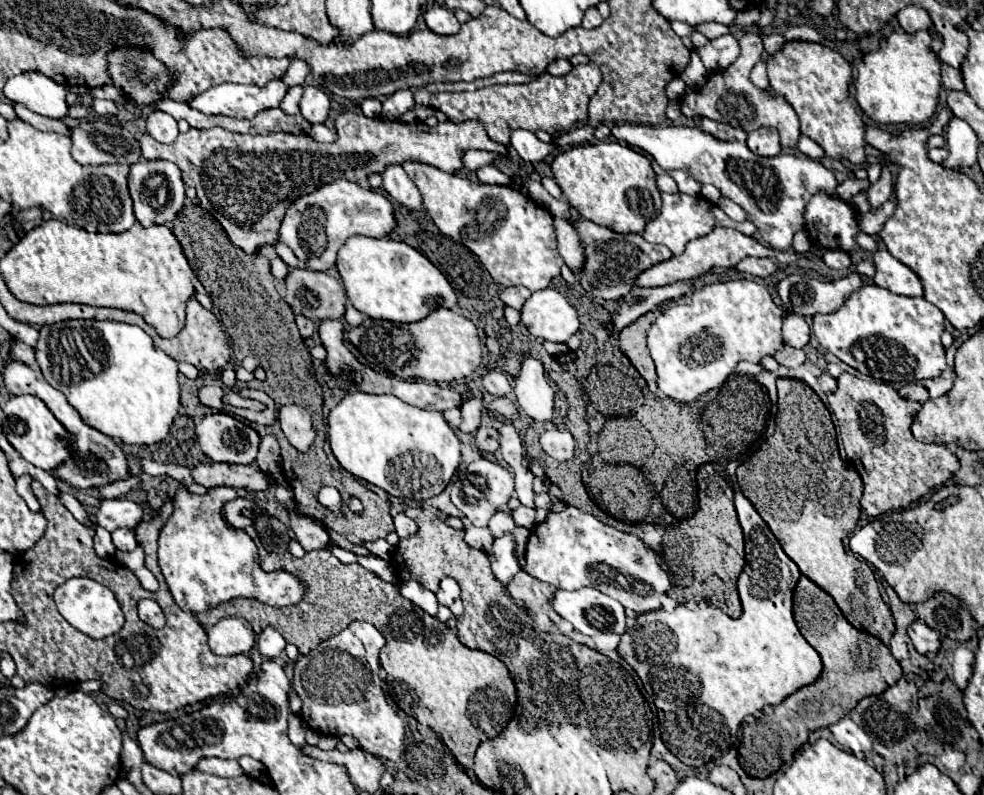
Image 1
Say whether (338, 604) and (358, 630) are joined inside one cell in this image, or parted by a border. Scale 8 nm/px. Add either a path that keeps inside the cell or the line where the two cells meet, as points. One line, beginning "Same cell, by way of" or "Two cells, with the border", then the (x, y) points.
Two cells, with the border (302, 656), (313, 651), (319, 643), (338, 635), (350, 622), (363, 620), (374, 625), (386, 639), (385, 646), (381, 649), (379, 655), (382, 673)

